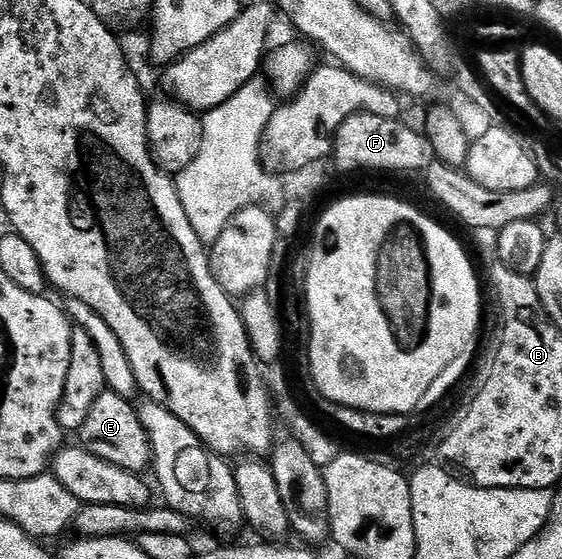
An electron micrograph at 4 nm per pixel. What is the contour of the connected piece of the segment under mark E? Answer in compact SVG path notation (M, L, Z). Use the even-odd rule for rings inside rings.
M108 388L102 390L95 404L91 404L91 412L87 412L87 420L83 420L79 437L84 449L124 470L141 472L144 466L146 469L150 465L153 457L149 432L139 420L137 406L130 399L119 396Z

